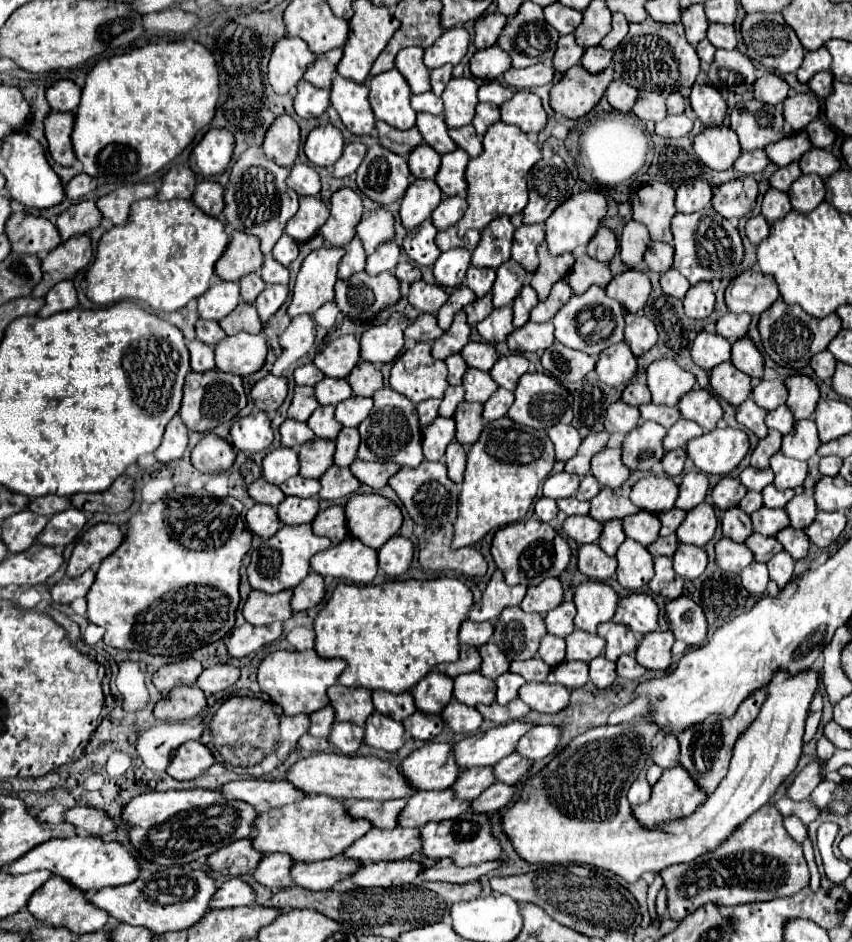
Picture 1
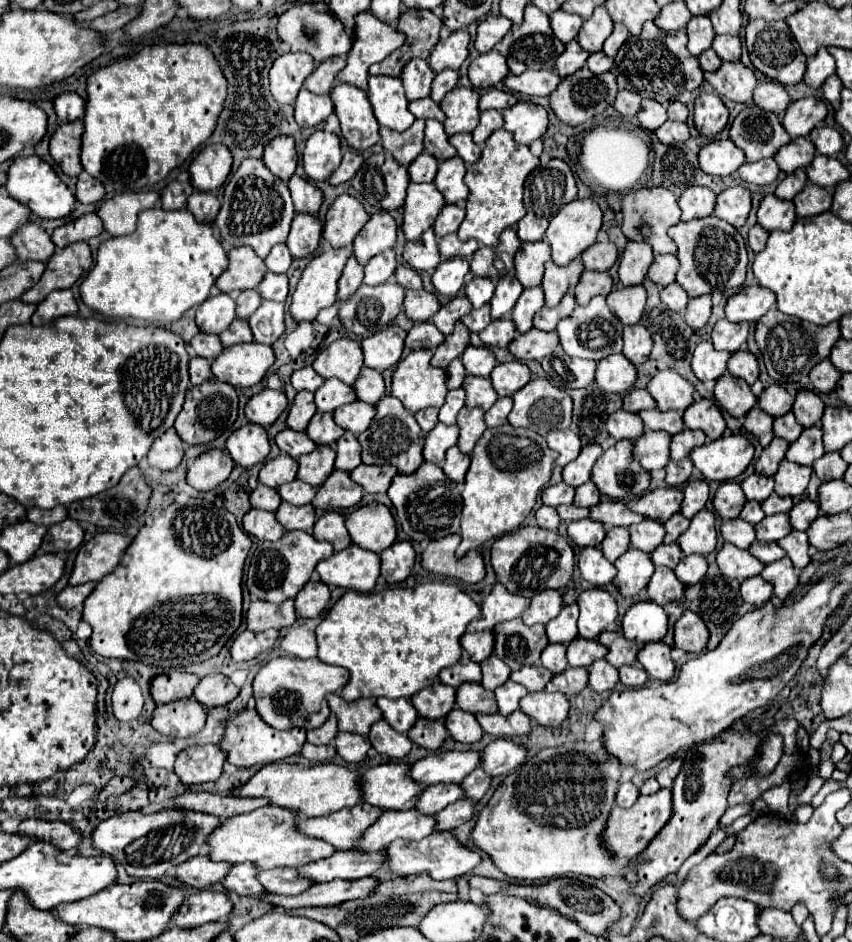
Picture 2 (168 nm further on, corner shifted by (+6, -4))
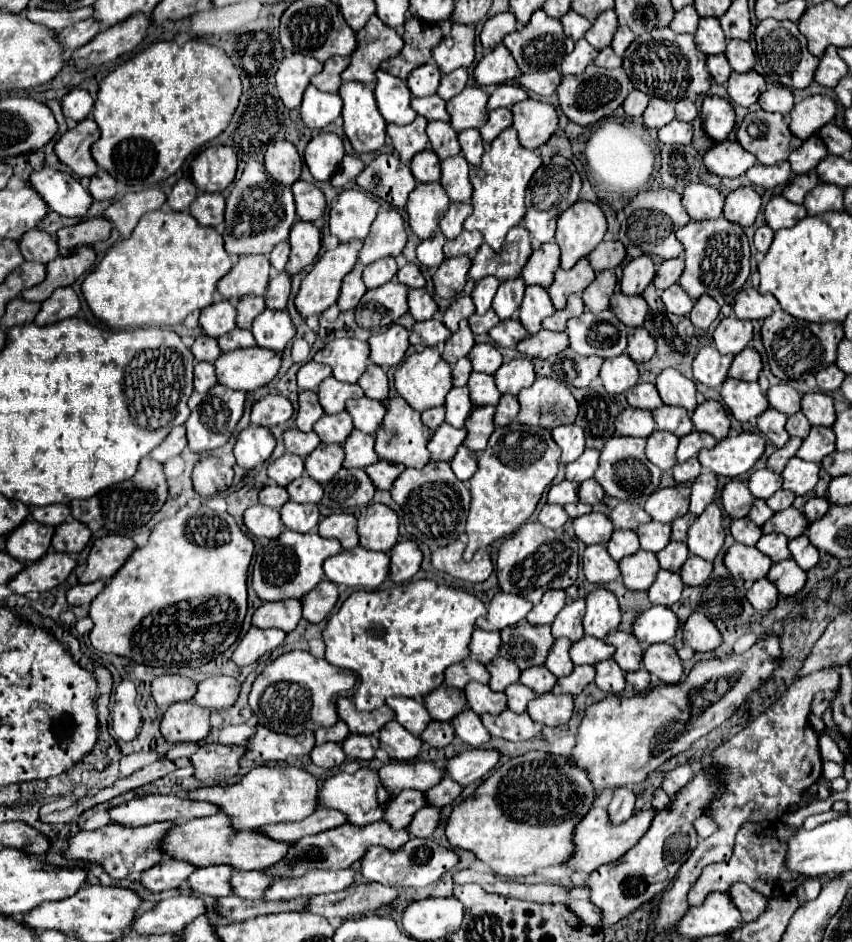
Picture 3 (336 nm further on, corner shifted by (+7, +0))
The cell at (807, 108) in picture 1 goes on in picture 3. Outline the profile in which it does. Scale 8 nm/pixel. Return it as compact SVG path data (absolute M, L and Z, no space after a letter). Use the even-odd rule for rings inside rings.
M826 95L806 97L802 103L794 105L790 113L790 131L798 135L798 139L806 141L820 127L830 123L836 117L836 101Z

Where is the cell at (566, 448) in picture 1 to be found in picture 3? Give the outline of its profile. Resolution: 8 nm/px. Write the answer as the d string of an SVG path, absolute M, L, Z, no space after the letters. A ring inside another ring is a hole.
M558 425L552 429L552 437L562 449L562 463L572 463L584 453L584 431L578 425Z

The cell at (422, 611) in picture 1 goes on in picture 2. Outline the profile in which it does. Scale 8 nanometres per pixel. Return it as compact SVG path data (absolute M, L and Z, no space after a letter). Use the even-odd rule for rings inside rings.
M423 583L417 587L395 587L381 593L355 593L347 591L317 625L317 645L319 659L329 665L345 667L351 677L341 689L345 701L355 701L361 697L389 697L389 699L409 699L417 691L429 687L443 667L451 667L461 657L459 637L465 633L469 621L479 615L477 603L455 585L447 583Z

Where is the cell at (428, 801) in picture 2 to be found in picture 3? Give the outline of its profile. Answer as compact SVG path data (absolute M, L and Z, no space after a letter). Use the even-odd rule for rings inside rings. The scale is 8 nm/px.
M400 791L386 803L382 819L390 825L390 829L404 829L406 823L410 823L410 815L414 815L414 811L422 809L424 805L426 803L422 803L420 791Z

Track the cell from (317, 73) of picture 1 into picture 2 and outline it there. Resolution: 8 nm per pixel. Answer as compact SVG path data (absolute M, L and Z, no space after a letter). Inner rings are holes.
M331 57L317 65L317 69L311 73L311 77L305 79L305 89L309 89L315 95L325 95L333 89L337 73L345 67L345 57Z

